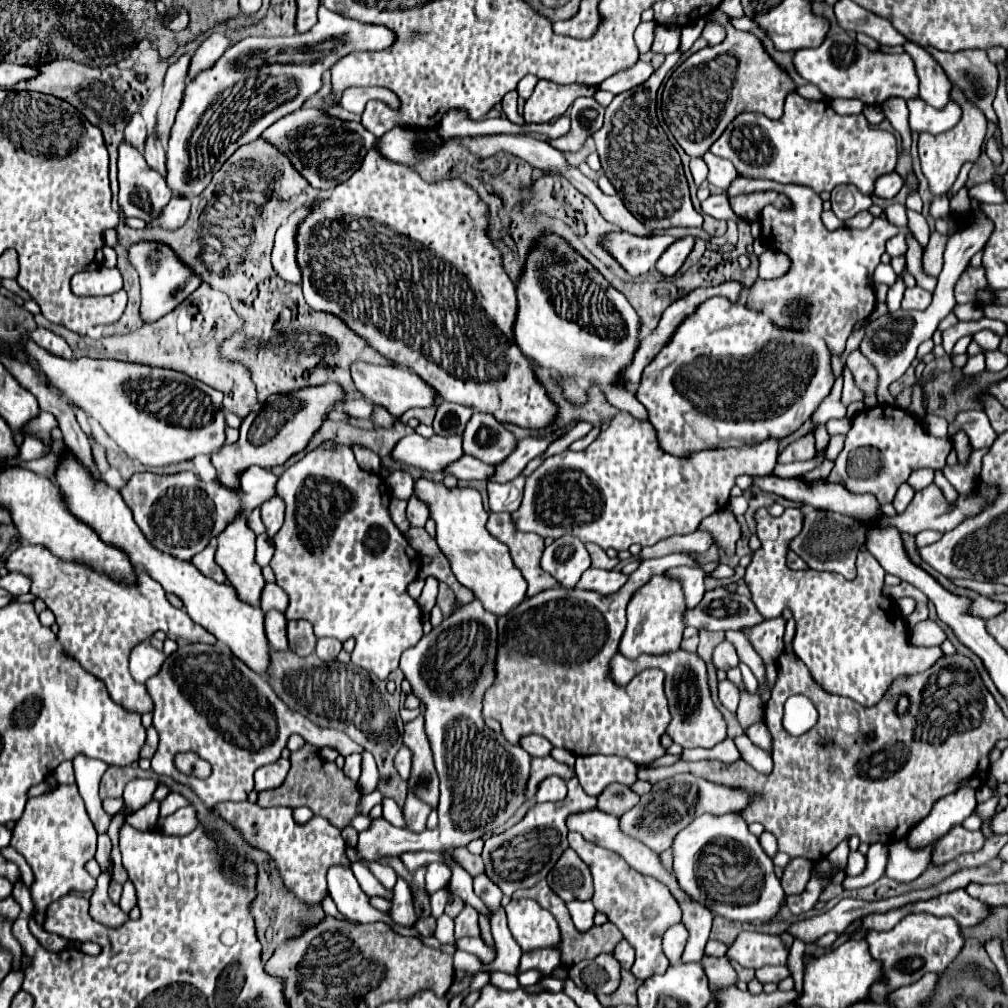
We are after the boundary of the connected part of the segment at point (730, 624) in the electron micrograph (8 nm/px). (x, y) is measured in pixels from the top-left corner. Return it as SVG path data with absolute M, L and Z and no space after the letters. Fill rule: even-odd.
M715 588L705 592L697 608L685 610L683 622L705 630L741 630L763 622L763 618L757 614L751 598L727 592L725 588Z

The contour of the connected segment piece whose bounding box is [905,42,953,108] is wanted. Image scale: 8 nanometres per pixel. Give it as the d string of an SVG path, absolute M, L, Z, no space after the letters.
M915 42L905 44L905 52L913 58L919 76L919 96L933 108L943 108L951 98L951 82L933 56Z

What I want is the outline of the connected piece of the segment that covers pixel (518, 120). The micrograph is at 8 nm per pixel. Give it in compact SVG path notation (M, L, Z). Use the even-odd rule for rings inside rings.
M515 90L509 92L509 94L505 94L503 100L501 100L501 104L503 104L503 112L505 112L505 116L509 120L513 120L516 124L525 124L524 118L517 114L517 92Z

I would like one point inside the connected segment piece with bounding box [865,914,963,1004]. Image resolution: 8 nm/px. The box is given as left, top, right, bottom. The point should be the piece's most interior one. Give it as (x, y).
(920, 943)

